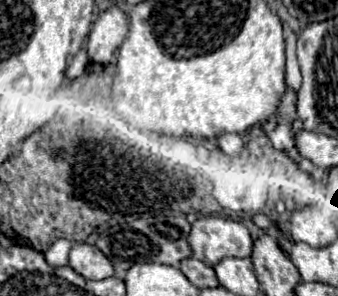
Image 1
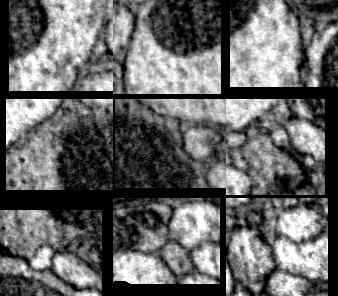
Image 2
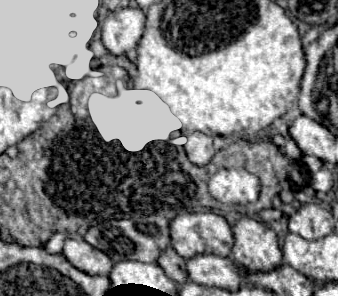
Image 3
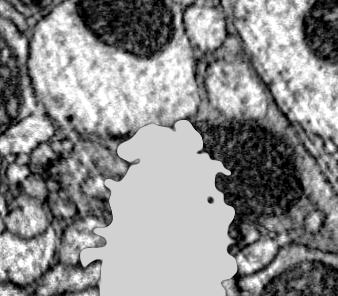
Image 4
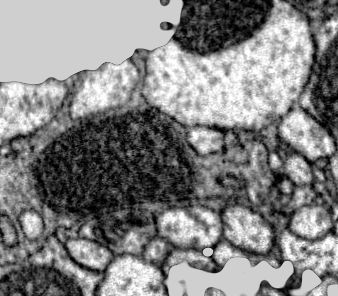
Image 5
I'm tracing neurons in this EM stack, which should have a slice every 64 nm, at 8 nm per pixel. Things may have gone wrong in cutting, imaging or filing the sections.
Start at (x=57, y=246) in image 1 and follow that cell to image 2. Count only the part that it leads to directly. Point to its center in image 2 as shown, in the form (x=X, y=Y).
(x=43, y=260)

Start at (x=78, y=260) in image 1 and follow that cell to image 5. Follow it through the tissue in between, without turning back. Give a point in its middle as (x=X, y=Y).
(x=93, y=256)

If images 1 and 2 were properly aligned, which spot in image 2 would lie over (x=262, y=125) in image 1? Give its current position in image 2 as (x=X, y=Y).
(x=261, y=119)

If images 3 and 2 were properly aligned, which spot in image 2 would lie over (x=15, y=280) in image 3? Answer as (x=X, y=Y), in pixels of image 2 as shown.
(x=4, y=292)

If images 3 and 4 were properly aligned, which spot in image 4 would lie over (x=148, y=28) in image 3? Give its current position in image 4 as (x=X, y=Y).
(x=185, y=30)

